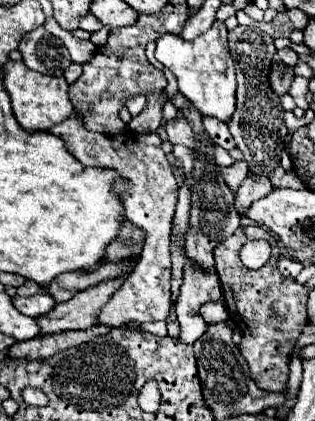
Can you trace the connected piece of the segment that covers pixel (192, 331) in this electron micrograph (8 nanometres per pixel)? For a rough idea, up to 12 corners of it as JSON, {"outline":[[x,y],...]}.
{"outline":[[186,259],[174,305],[178,339],[192,345],[206,331],[200,305],[222,301],[218,275]]}

